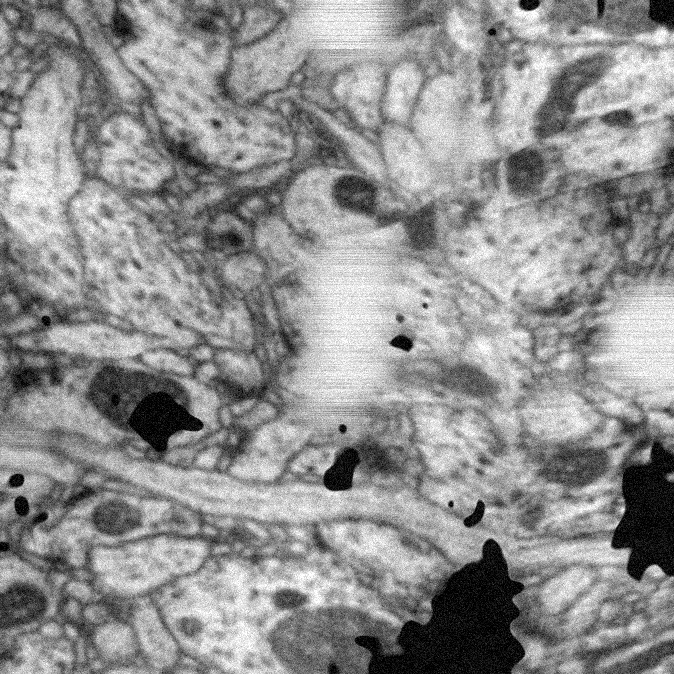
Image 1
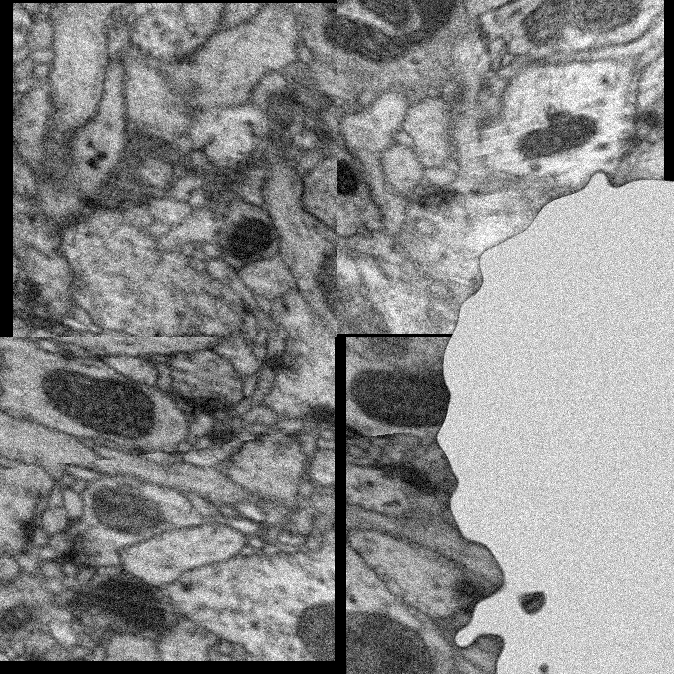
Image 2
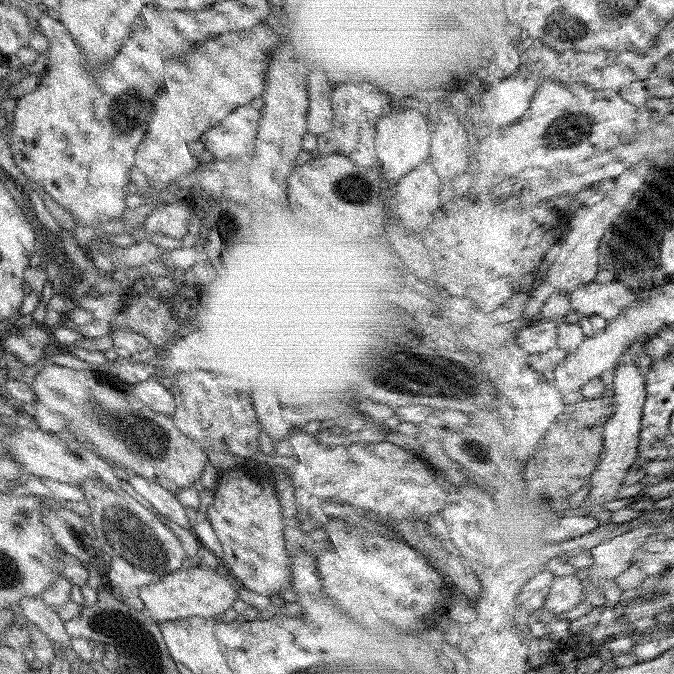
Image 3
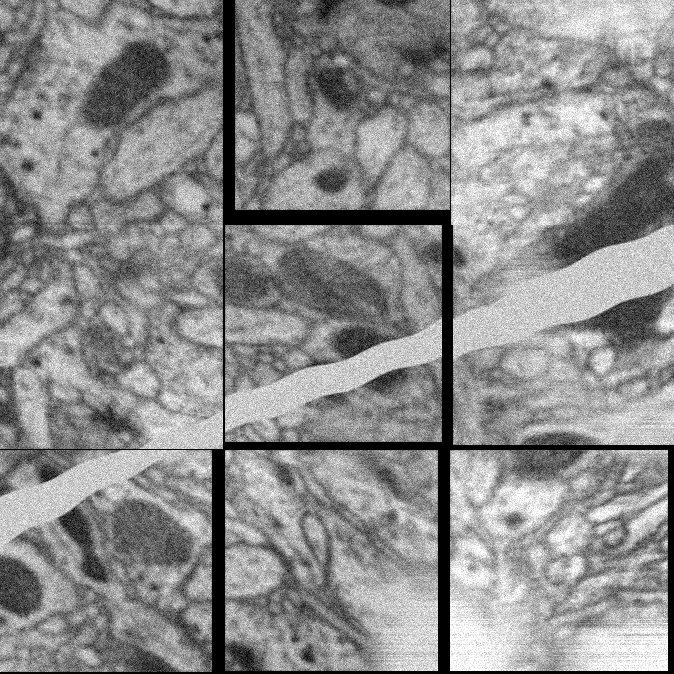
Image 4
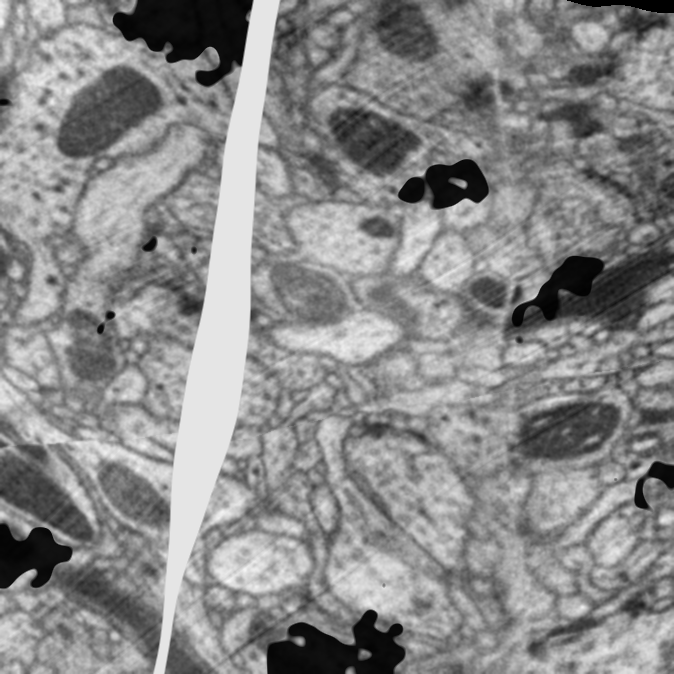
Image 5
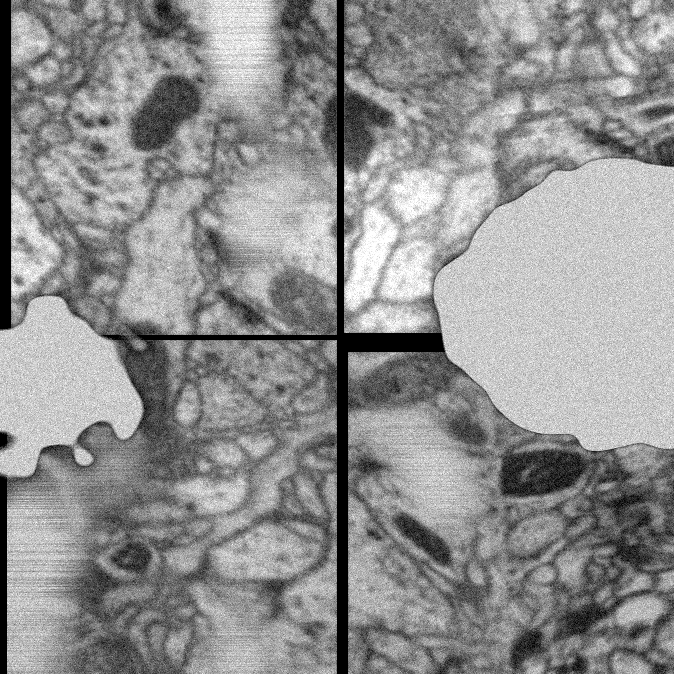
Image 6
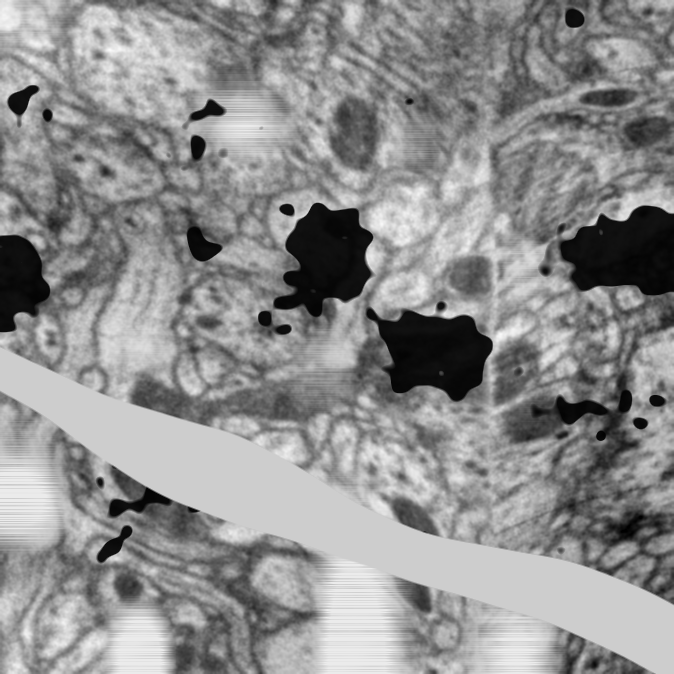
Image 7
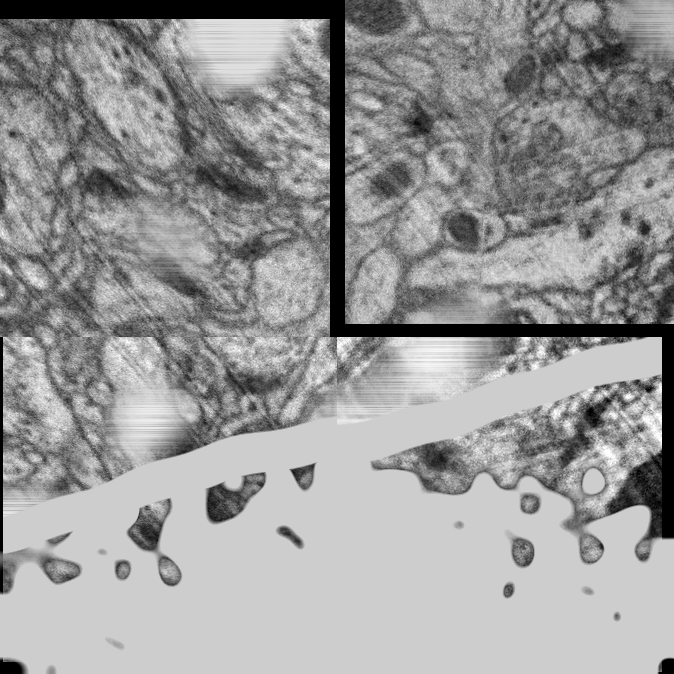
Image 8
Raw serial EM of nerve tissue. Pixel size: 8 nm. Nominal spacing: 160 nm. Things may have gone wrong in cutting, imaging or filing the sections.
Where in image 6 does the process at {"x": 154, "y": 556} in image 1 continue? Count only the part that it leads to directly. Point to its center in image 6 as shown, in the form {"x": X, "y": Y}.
{"x": 269, "y": 552}

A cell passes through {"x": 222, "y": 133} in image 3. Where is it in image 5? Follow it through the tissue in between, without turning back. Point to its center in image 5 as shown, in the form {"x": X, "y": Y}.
{"x": 266, "y": 164}

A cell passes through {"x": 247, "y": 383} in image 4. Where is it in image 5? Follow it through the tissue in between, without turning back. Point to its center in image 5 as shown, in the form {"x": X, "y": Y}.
{"x": 369, "y": 566}

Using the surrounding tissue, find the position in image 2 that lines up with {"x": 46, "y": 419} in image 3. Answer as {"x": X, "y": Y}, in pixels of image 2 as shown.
{"x": 22, "y": 399}

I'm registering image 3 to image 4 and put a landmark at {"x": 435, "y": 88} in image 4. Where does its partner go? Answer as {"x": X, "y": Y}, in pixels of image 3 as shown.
{"x": 461, "y": 119}

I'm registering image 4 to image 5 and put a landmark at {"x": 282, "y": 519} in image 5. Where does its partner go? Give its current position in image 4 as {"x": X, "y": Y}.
{"x": 271, "y": 533}

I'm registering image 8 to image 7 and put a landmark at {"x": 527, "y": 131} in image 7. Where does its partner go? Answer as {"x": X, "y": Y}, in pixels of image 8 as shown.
{"x": 527, "y": 104}

